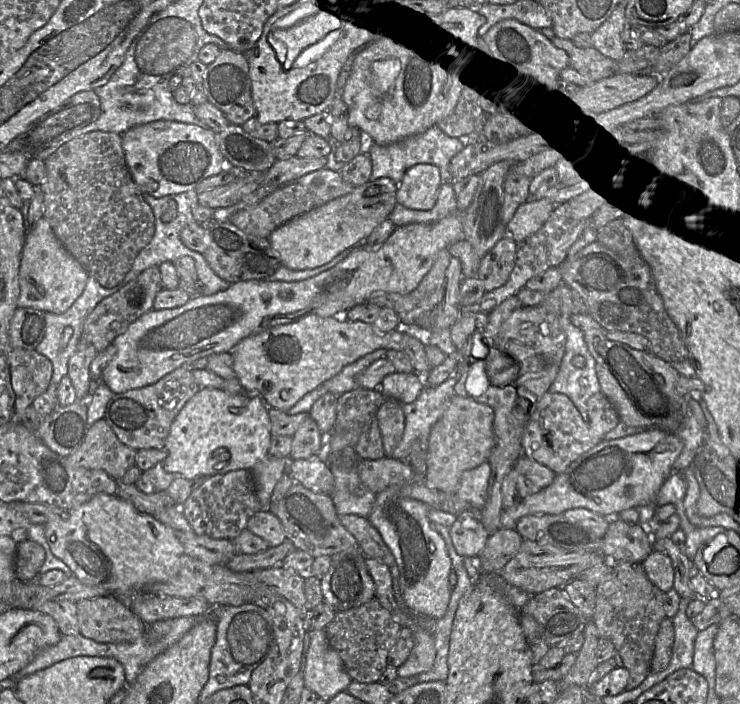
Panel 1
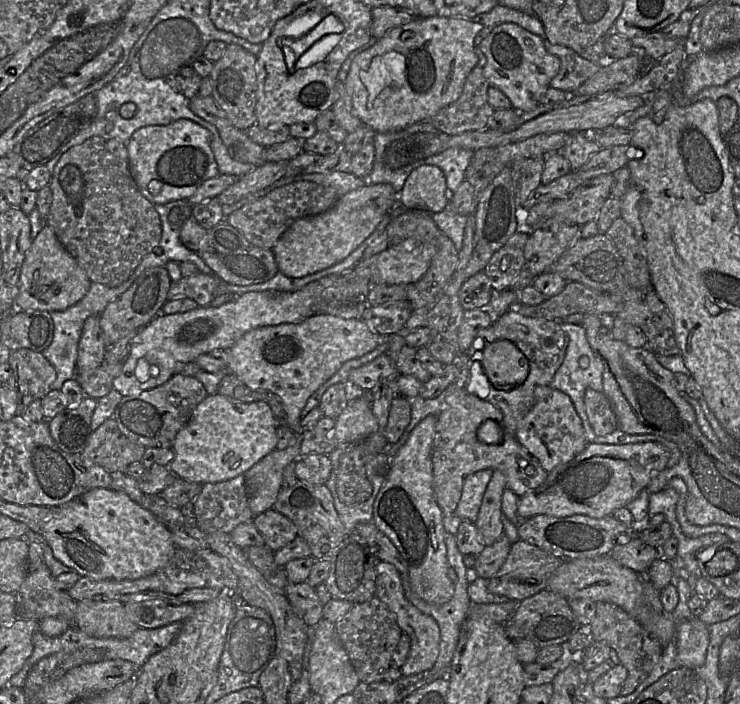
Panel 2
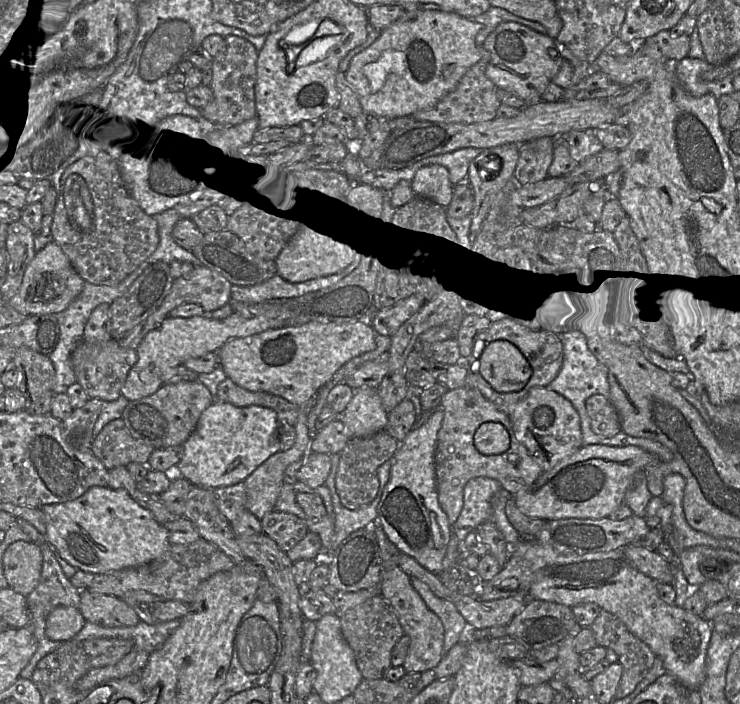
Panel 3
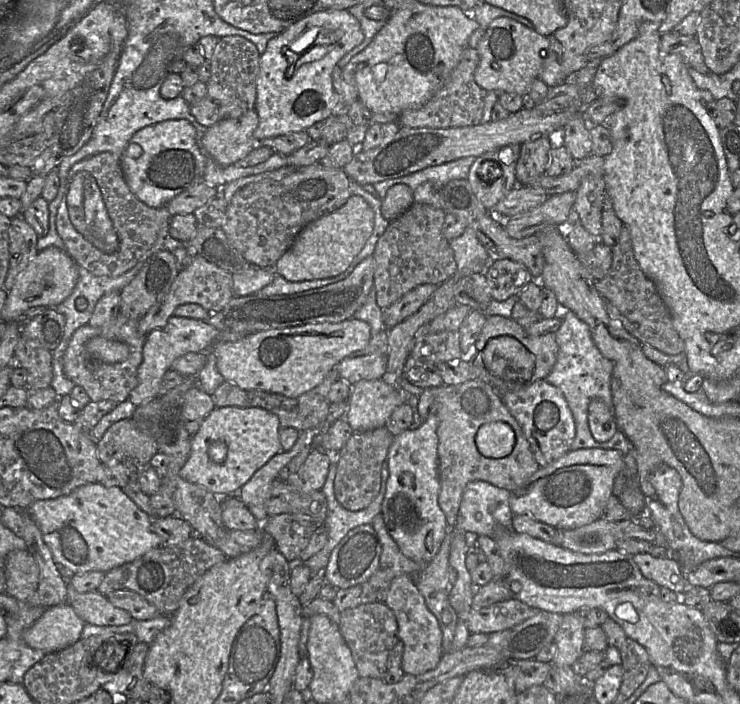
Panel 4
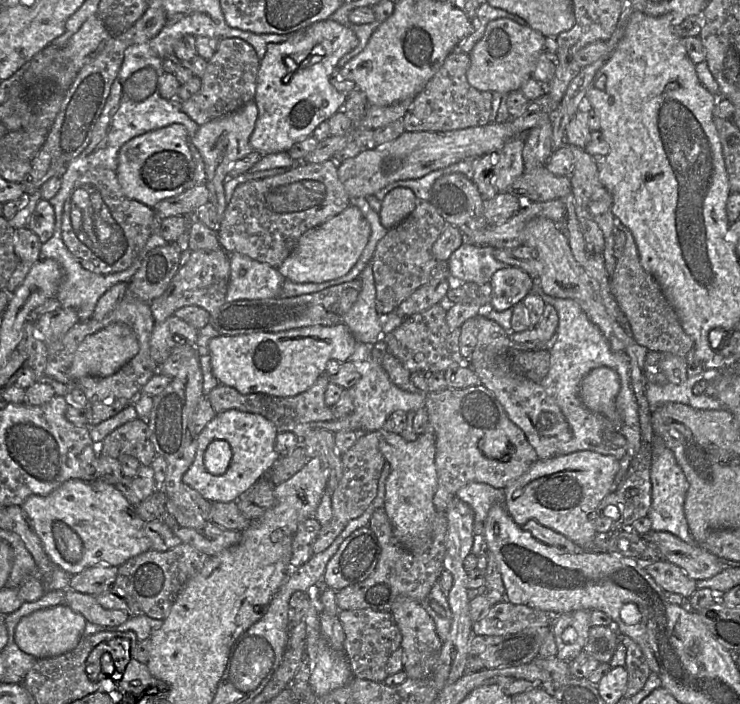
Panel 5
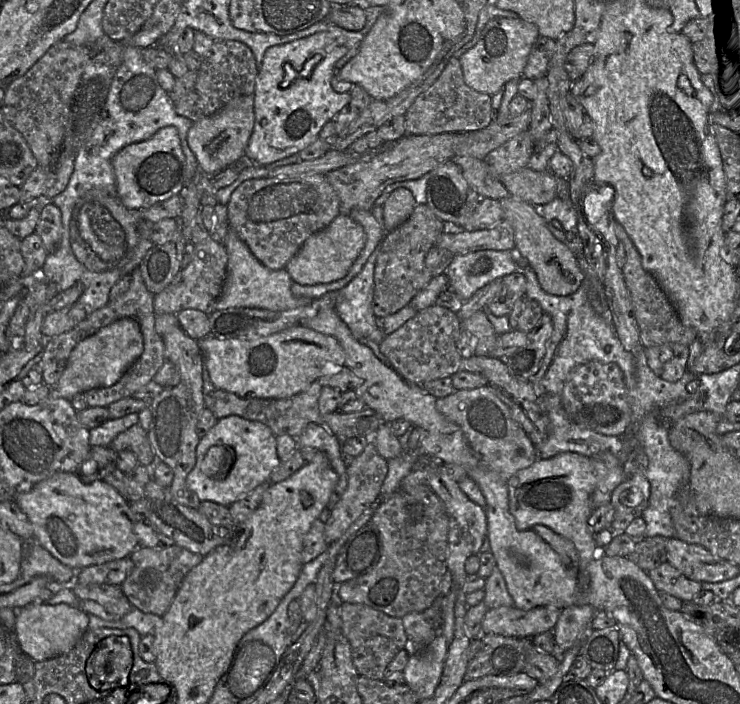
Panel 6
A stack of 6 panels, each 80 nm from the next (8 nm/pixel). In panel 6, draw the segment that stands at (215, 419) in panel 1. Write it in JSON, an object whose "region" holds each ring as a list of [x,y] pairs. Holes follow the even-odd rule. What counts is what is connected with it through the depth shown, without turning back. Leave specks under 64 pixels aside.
{"region":[[[237,415],[218,419],[216,424],[200,438],[196,448],[196,462],[186,478],[186,486],[193,491],[201,502],[211,501],[230,507],[234,502],[244,498],[258,485],[269,482],[271,474],[280,464],[276,450],[276,436],[265,424],[247,420]],[[225,445],[233,448],[235,462],[223,480],[213,480],[201,470],[202,462],[210,447]]]}

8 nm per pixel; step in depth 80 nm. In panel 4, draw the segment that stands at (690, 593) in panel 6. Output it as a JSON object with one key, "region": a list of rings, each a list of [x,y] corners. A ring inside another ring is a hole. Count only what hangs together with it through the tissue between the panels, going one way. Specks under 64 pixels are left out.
{"region":[[[645,552],[635,554],[632,558],[643,576],[660,587],[666,587],[677,594],[683,594],[688,588],[686,575],[673,557],[659,558]]]}

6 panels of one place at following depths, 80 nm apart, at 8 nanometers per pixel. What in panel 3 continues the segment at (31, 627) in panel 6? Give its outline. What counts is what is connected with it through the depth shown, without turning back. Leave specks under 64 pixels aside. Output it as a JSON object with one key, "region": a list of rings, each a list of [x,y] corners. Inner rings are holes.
{"region":[[[59,606],[45,620],[45,637],[51,641],[70,641],[84,626],[84,619],[76,607]]]}

